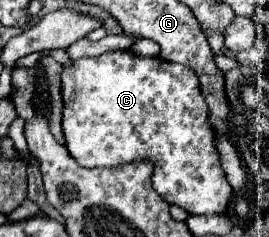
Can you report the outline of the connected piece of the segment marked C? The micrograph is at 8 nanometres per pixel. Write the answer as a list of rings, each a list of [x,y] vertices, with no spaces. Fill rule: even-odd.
[[[111,50],[95,58],[77,58],[61,72],[63,92],[63,136],[65,148],[83,168],[119,166],[119,162],[151,160],[155,164],[153,188],[157,194],[185,208],[189,214],[223,214],[233,196],[215,148],[215,132],[209,122],[207,102],[199,90],[195,72],[183,64],[173,64],[161,56],[145,58],[131,50]]]

